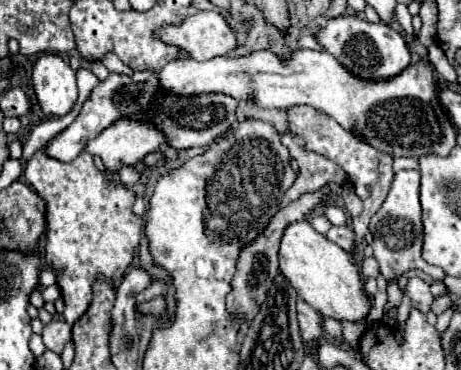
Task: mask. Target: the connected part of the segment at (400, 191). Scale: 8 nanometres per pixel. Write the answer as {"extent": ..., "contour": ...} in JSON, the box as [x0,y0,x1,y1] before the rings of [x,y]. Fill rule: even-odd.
{"extent":[369,171,445,283],"contour":[[[397,171],[391,183],[389,195],[381,209],[373,215],[369,223],[369,231],[373,233],[373,257],[379,261],[381,275],[391,283],[401,277],[409,269],[421,269],[429,273],[433,279],[443,279],[445,273],[441,267],[433,267],[423,261],[423,223],[421,223],[421,205],[419,205],[419,171]]]}

